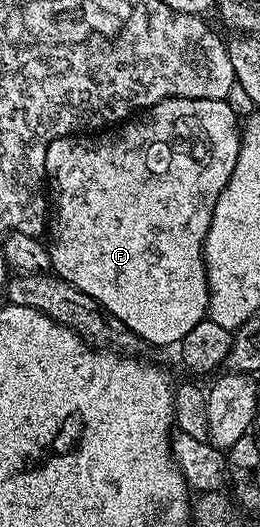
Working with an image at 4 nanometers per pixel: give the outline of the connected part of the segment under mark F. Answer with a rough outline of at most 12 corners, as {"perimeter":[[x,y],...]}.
{"perimeter":[[230,100],[45,155],[51,269],[140,341],[209,313]]}

